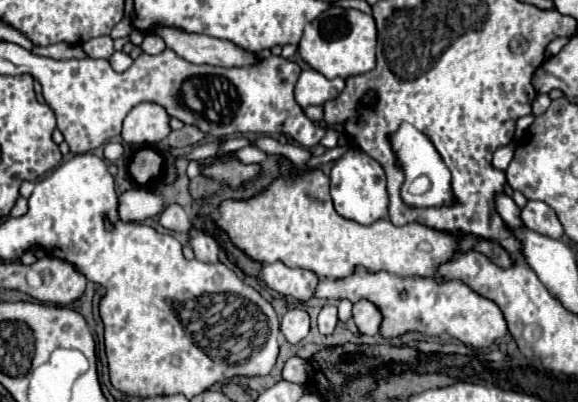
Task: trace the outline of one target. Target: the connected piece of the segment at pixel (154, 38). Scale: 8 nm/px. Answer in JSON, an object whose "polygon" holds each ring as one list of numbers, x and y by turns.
{"polygon":[[146,33,146,35,144,35,144,41,142,41,140,47,142,47,146,53,160,53,160,51,166,49,164,41,162,41,156,33]]}

